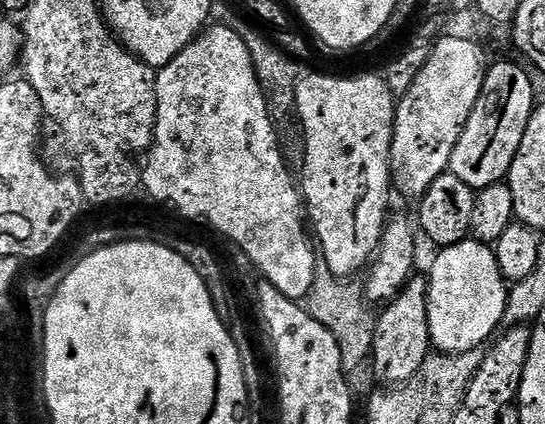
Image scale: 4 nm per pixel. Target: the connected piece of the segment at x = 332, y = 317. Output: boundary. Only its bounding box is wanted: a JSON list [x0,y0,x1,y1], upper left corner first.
[305,255,377,372]

